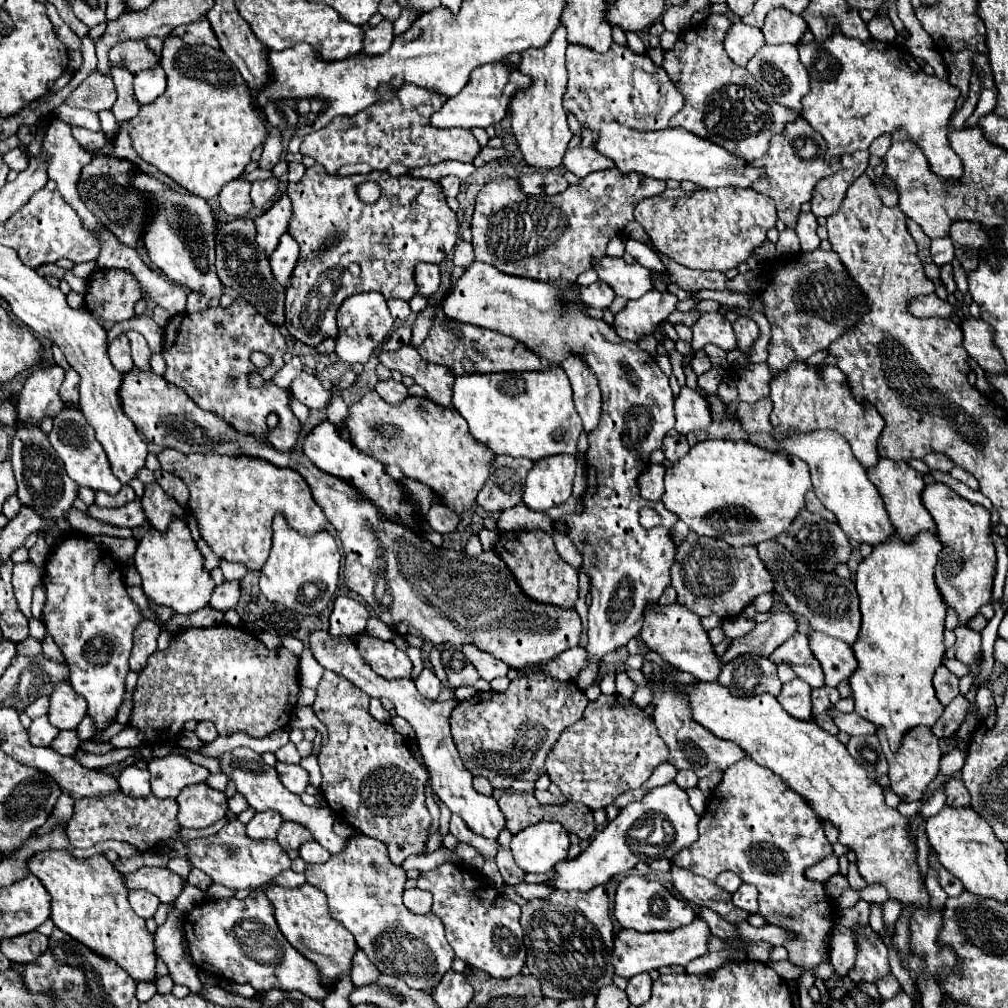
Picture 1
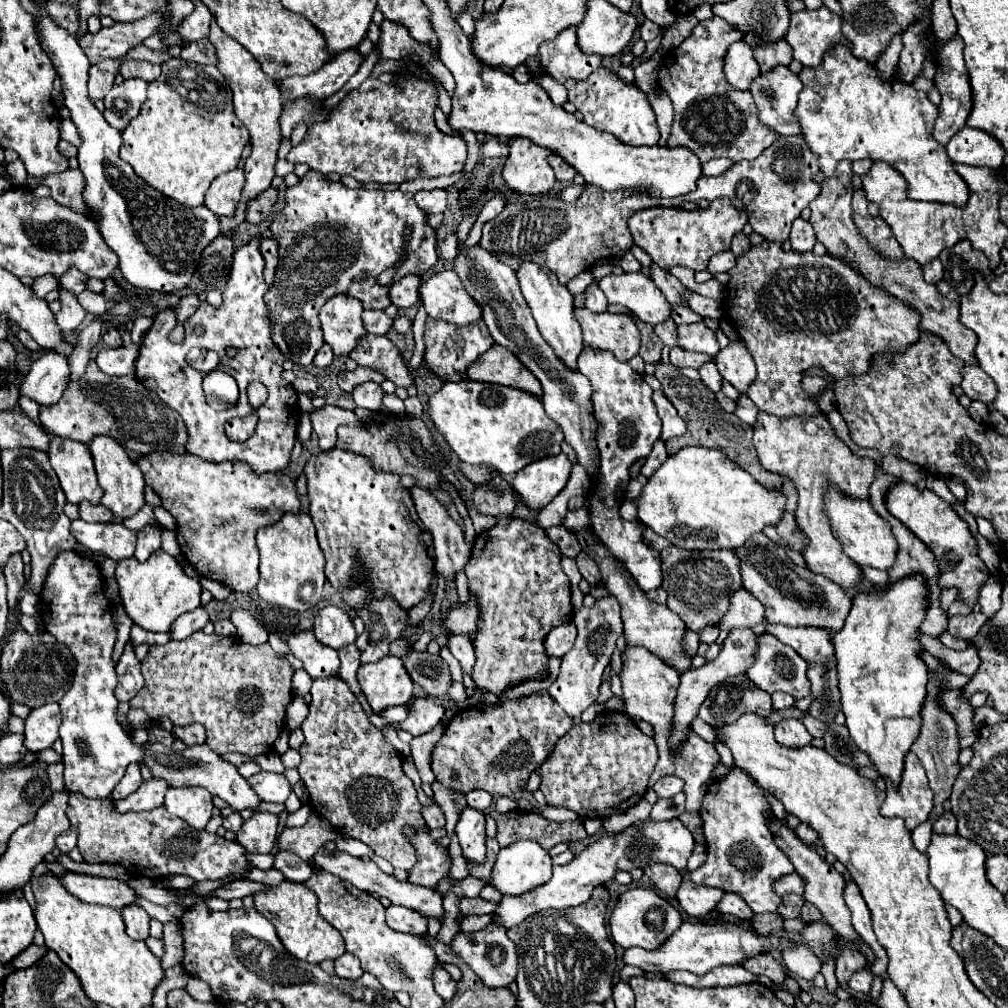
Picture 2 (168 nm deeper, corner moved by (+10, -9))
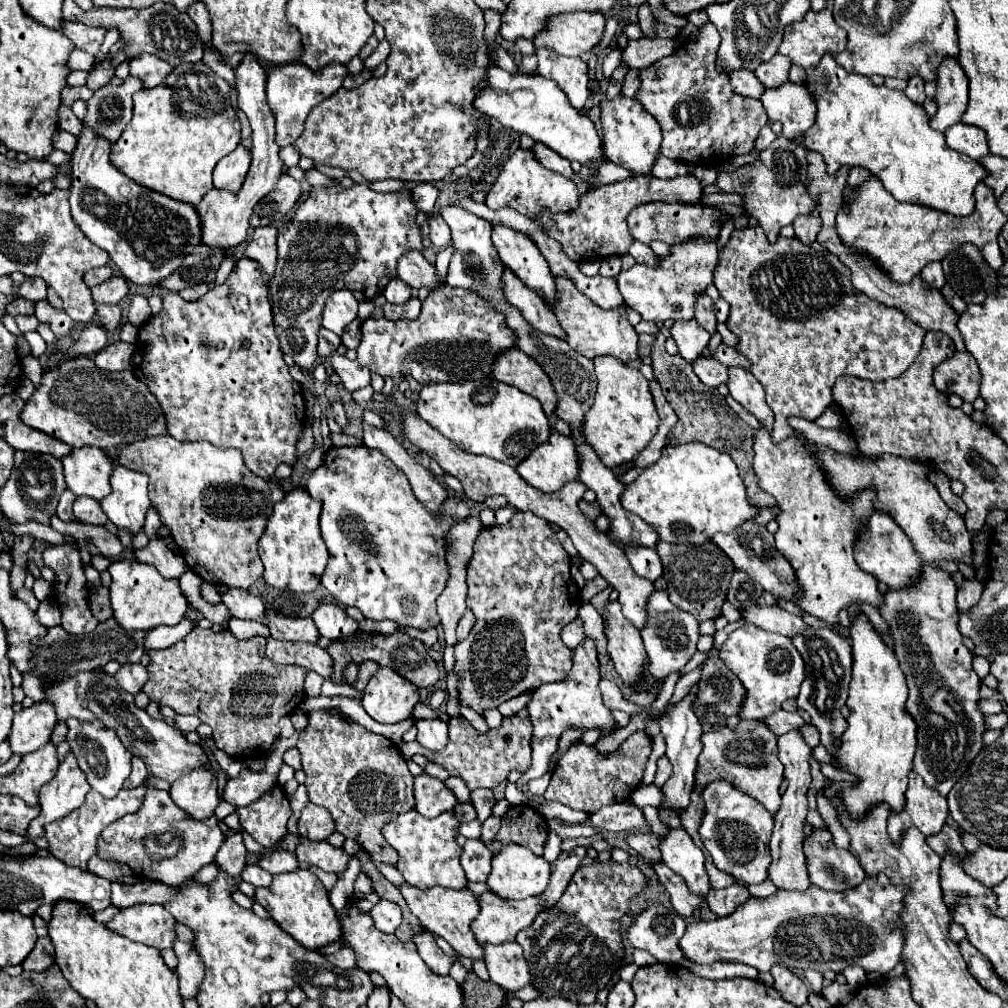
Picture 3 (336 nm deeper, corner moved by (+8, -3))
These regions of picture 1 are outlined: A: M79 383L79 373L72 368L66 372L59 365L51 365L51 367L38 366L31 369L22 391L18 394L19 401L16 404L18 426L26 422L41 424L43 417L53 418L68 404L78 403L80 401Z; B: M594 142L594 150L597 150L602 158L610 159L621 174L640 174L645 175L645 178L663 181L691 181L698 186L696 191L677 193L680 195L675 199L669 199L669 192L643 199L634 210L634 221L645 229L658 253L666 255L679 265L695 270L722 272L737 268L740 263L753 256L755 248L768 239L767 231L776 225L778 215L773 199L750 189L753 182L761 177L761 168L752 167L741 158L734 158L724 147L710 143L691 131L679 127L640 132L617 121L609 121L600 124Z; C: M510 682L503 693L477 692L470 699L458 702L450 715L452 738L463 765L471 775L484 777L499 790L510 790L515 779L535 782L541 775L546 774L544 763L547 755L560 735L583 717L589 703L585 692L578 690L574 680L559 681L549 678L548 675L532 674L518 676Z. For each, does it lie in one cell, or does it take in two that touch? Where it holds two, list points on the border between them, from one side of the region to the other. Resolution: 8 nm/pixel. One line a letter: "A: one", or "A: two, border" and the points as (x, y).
A: two, border (66, 372), (59, 387), (59, 396), (66, 405)
B: two, border (698, 188), (711, 189), (728, 185), (749, 188)
C: one

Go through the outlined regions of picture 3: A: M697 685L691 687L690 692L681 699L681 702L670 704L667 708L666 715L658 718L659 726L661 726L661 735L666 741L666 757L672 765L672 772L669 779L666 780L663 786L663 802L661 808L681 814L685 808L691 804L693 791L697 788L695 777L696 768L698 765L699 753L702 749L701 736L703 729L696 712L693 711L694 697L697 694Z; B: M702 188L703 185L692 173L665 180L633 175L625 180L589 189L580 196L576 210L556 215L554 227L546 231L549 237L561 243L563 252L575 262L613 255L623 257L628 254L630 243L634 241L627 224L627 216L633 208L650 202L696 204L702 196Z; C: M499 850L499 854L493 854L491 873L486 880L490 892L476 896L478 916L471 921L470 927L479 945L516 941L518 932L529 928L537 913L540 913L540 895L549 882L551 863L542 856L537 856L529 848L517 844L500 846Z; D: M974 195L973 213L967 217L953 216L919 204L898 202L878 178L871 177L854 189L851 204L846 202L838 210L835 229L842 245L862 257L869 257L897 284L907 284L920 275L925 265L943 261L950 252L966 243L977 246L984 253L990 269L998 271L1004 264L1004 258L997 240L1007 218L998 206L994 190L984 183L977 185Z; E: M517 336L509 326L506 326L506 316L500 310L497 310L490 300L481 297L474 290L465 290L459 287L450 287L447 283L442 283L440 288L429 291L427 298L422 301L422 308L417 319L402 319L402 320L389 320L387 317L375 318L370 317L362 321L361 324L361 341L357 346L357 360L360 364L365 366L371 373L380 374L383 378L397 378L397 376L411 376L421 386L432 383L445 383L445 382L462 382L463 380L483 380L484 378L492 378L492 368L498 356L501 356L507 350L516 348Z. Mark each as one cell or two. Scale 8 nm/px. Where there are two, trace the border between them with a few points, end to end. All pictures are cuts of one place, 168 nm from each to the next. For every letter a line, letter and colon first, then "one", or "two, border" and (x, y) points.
A: one
B: one
C: two, border (489, 892), (503, 899), (520, 899), (532, 895), (539, 896)
D: one
E: one

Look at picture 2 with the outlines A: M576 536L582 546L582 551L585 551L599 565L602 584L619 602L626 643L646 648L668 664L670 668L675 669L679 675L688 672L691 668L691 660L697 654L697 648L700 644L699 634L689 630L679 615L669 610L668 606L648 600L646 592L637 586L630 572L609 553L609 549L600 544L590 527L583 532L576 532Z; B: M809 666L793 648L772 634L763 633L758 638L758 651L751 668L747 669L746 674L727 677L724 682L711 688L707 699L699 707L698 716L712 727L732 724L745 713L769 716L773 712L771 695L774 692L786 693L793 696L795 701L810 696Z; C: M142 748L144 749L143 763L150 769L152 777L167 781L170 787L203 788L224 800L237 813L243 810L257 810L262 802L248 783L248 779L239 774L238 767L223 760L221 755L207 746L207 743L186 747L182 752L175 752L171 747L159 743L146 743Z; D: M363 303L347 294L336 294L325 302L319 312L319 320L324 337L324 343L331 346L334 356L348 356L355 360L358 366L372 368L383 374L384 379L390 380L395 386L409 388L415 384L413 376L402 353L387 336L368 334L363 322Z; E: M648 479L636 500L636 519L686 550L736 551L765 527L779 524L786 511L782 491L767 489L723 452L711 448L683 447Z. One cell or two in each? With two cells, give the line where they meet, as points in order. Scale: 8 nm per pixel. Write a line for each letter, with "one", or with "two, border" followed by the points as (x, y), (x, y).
A: two, border (687, 628), (683, 635), (683, 646), (692, 657)
B: two, border (746, 673), (752, 682), (770, 695)
C: one
D: two, border (367, 334), (358, 341), (348, 354), (349, 356)
E: one

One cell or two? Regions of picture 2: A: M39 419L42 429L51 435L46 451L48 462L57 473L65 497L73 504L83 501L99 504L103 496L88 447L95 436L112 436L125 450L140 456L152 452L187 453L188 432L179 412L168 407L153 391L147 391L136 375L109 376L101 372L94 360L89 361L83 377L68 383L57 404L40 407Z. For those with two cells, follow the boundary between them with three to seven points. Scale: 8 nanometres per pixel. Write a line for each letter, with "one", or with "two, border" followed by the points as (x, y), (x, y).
A: two, border (51, 437), (60, 436), (76, 439), (87, 445)

